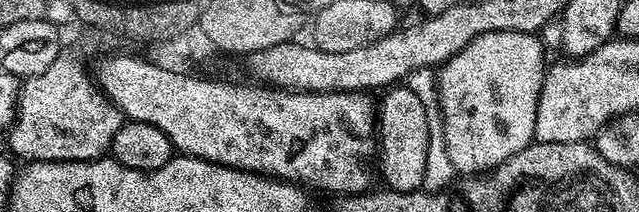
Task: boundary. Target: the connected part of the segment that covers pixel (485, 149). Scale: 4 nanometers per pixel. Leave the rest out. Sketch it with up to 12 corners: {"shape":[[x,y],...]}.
{"shape":[[536,33],[471,39],[436,74],[447,153],[484,175],[530,145]]}

